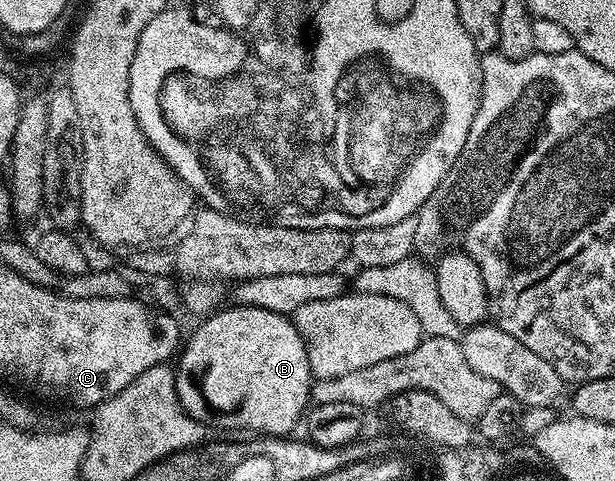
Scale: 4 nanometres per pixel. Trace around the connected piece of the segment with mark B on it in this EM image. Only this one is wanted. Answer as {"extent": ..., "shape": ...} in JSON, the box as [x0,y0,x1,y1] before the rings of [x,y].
{"extent":[174,304,313,436],"shape":[[[231,304],[228,310],[220,308],[200,322],[203,323],[192,332],[188,342],[186,339],[178,355],[179,366],[174,367],[181,408],[208,428],[252,430],[255,436],[290,435],[290,430],[308,409],[313,385],[309,356],[294,321],[286,314],[269,312],[265,308]]]}

